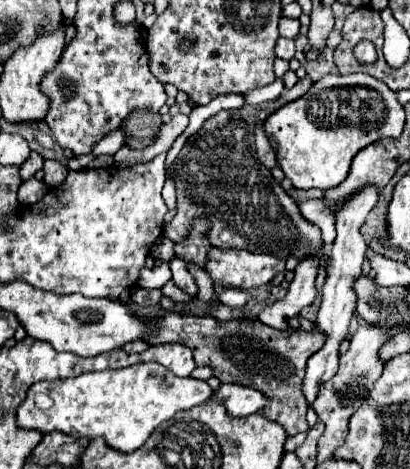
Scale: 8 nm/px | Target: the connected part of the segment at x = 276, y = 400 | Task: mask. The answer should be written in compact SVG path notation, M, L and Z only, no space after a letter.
M124 301L130 305L134 313L142 321L148 321L148 325L156 325L156 333L150 337L142 337L148 345L158 343L182 343L192 349L196 365L212 367L212 375L220 379L220 383L238 383L252 387L260 393L264 393L270 401L262 407L262 415L268 421L280 423L288 435L296 435L302 431L308 431L306 423L306 399L302 397L302 377L306 369L306 361L312 353L316 353L322 347L322 333L306 333L302 329L296 331L278 331L272 327L266 327L264 323L256 321L230 321L230 323L218 323L210 317L190 317L180 315L156 307L140 307L134 301Z

